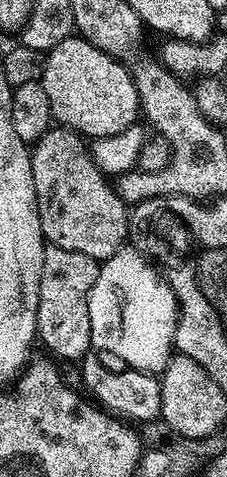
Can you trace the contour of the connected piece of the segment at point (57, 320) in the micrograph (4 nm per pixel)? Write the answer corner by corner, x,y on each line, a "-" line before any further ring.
45,244
36,312
36,332
39,344
44,344
53,353
53,358
65,357
68,361
79,362
93,348
88,300
99,271
100,265
94,259
90,259
90,255

